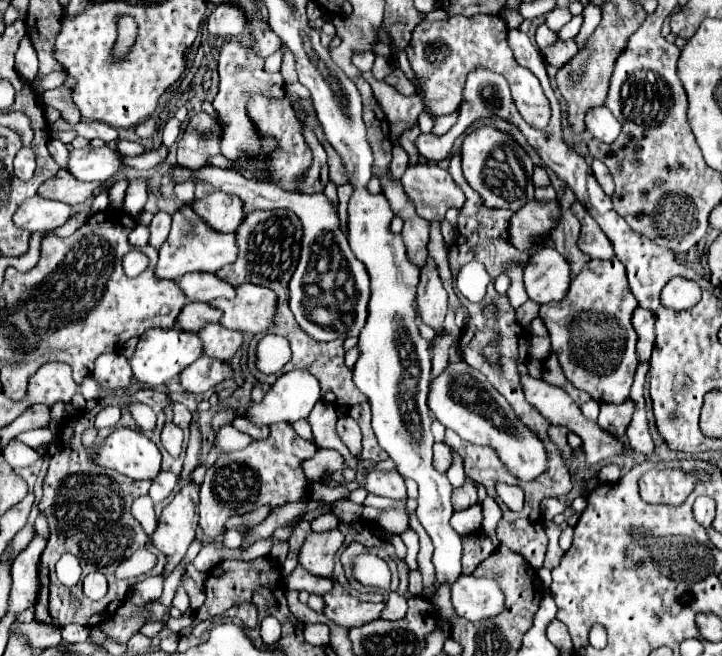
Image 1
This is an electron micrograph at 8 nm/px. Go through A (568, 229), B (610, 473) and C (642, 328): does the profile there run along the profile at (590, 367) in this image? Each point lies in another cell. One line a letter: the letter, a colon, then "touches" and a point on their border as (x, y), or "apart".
A: touches (581, 269)
B: apart
C: touches (636, 334)

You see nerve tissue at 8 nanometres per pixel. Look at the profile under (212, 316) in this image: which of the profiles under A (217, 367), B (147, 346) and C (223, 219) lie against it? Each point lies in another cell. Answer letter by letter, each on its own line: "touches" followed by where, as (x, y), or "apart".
A: apart
B: touches (185, 329)
C: apart

